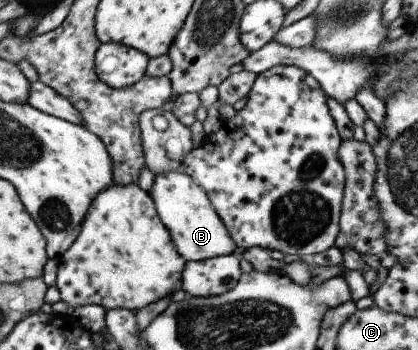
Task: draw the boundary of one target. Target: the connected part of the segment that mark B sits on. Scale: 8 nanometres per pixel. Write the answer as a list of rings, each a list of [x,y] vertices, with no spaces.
[[[175,170],[154,176],[149,195],[158,218],[185,262],[226,256],[237,249],[205,192],[187,174]]]

